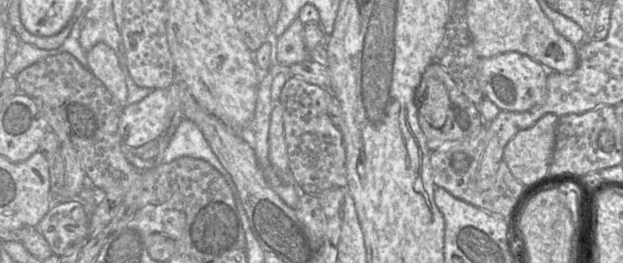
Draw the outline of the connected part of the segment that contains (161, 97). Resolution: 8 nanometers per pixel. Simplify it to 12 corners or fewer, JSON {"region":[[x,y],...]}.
{"region":[[168,89],[123,106],[122,142],[139,147],[169,126]]}

